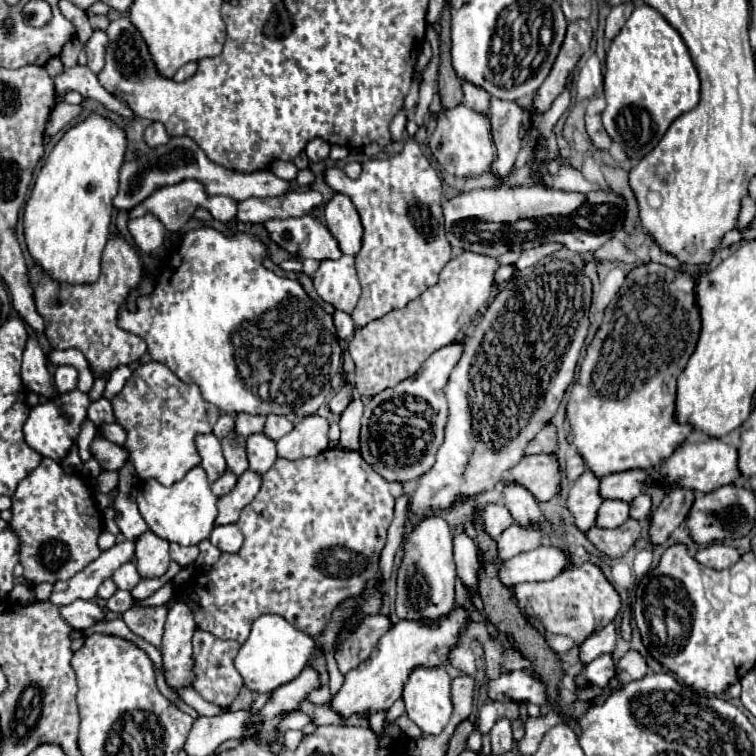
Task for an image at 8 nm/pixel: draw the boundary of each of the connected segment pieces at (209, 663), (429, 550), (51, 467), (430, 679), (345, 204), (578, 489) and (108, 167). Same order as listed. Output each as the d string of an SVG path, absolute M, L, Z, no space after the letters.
M201 628L193 634L193 688L207 700L219 706L231 706L243 688L243 678L235 668L235 656L241 644L233 640L221 640Z
M431 514L421 518L407 534L401 566L397 570L397 616L401 620L437 620L455 606L455 562L451 528L445 518Z
M43 458L41 464L33 470L33 474L29 474L25 480L19 482L11 500L13 500L13 506L11 506L13 518L9 522L9 530L13 530L13 534L19 538L19 560L21 560L21 566L25 568L23 578L27 580L27 586L33 588L41 582L53 584L57 580L71 578L101 554L97 546L97 538L103 532L101 512L93 502L91 488L85 476L65 474L59 462L53 462L51 458Z
M443 666L439 668L415 668L405 684L403 700L407 708L407 716L425 732L425 734L441 734L441 730L449 724L453 714L451 702L451 678Z
M335 194L327 206L325 206L325 222L335 240L339 242L339 248L343 254L355 256L361 250L361 238L363 238L363 226L361 218L357 214L357 208L353 206L351 198L345 194Z
M585 470L581 474L581 478L577 478L569 490L567 506L569 506L571 514L575 516L575 526L583 532L587 532L591 526L595 526L597 510L603 502L601 494L597 494L599 484L601 484L601 478L597 478L591 470Z
M91 114L87 120L65 132L65 136L55 144L41 172L37 174L31 198L27 200L23 212L23 232L31 258L55 282L67 282L67 284L97 282L101 252L109 240L113 198L119 188L119 168L123 164L125 146L127 140L121 128L117 128L111 120L103 116Z

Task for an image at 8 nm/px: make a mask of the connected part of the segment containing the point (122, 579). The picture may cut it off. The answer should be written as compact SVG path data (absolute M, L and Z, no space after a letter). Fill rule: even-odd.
M125 562L121 568L115 570L113 580L115 580L115 584L117 584L119 590L133 590L139 584L141 576L139 576L139 572L137 572L137 568L135 568L133 562Z

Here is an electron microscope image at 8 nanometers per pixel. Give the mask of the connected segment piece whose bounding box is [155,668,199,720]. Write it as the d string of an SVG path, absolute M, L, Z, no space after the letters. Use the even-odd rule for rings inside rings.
M155 668L157 687L159 691L171 702L173 702L181 711L189 714L194 720L199 717L199 714L191 706L187 705L175 692L167 685L165 678L157 668Z

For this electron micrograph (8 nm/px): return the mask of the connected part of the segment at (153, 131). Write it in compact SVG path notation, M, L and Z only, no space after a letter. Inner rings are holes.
M161 122L149 124L147 130L145 130L145 134L143 134L143 138L145 138L147 146L151 146L151 148L163 146L165 142L169 142L169 134L167 134L167 130L165 130L165 126Z

